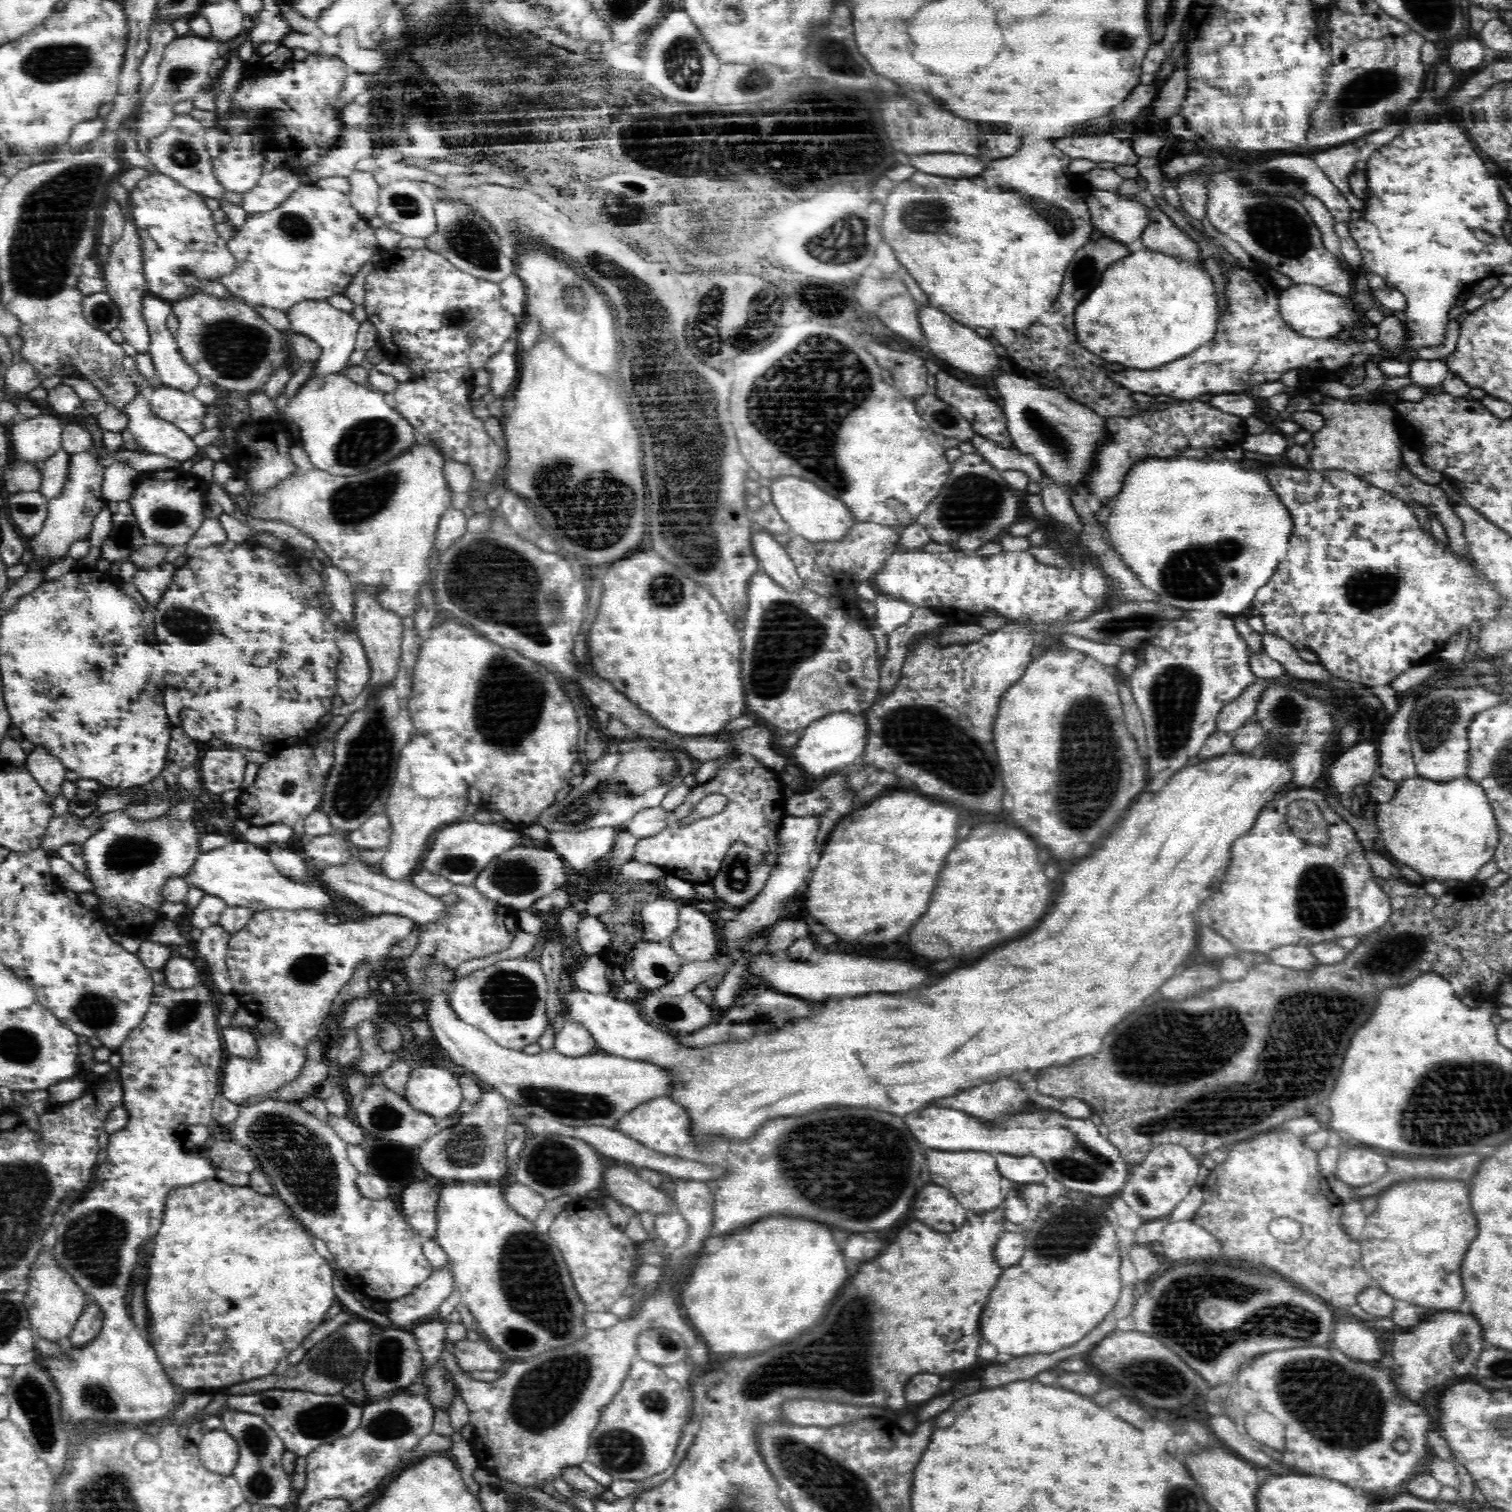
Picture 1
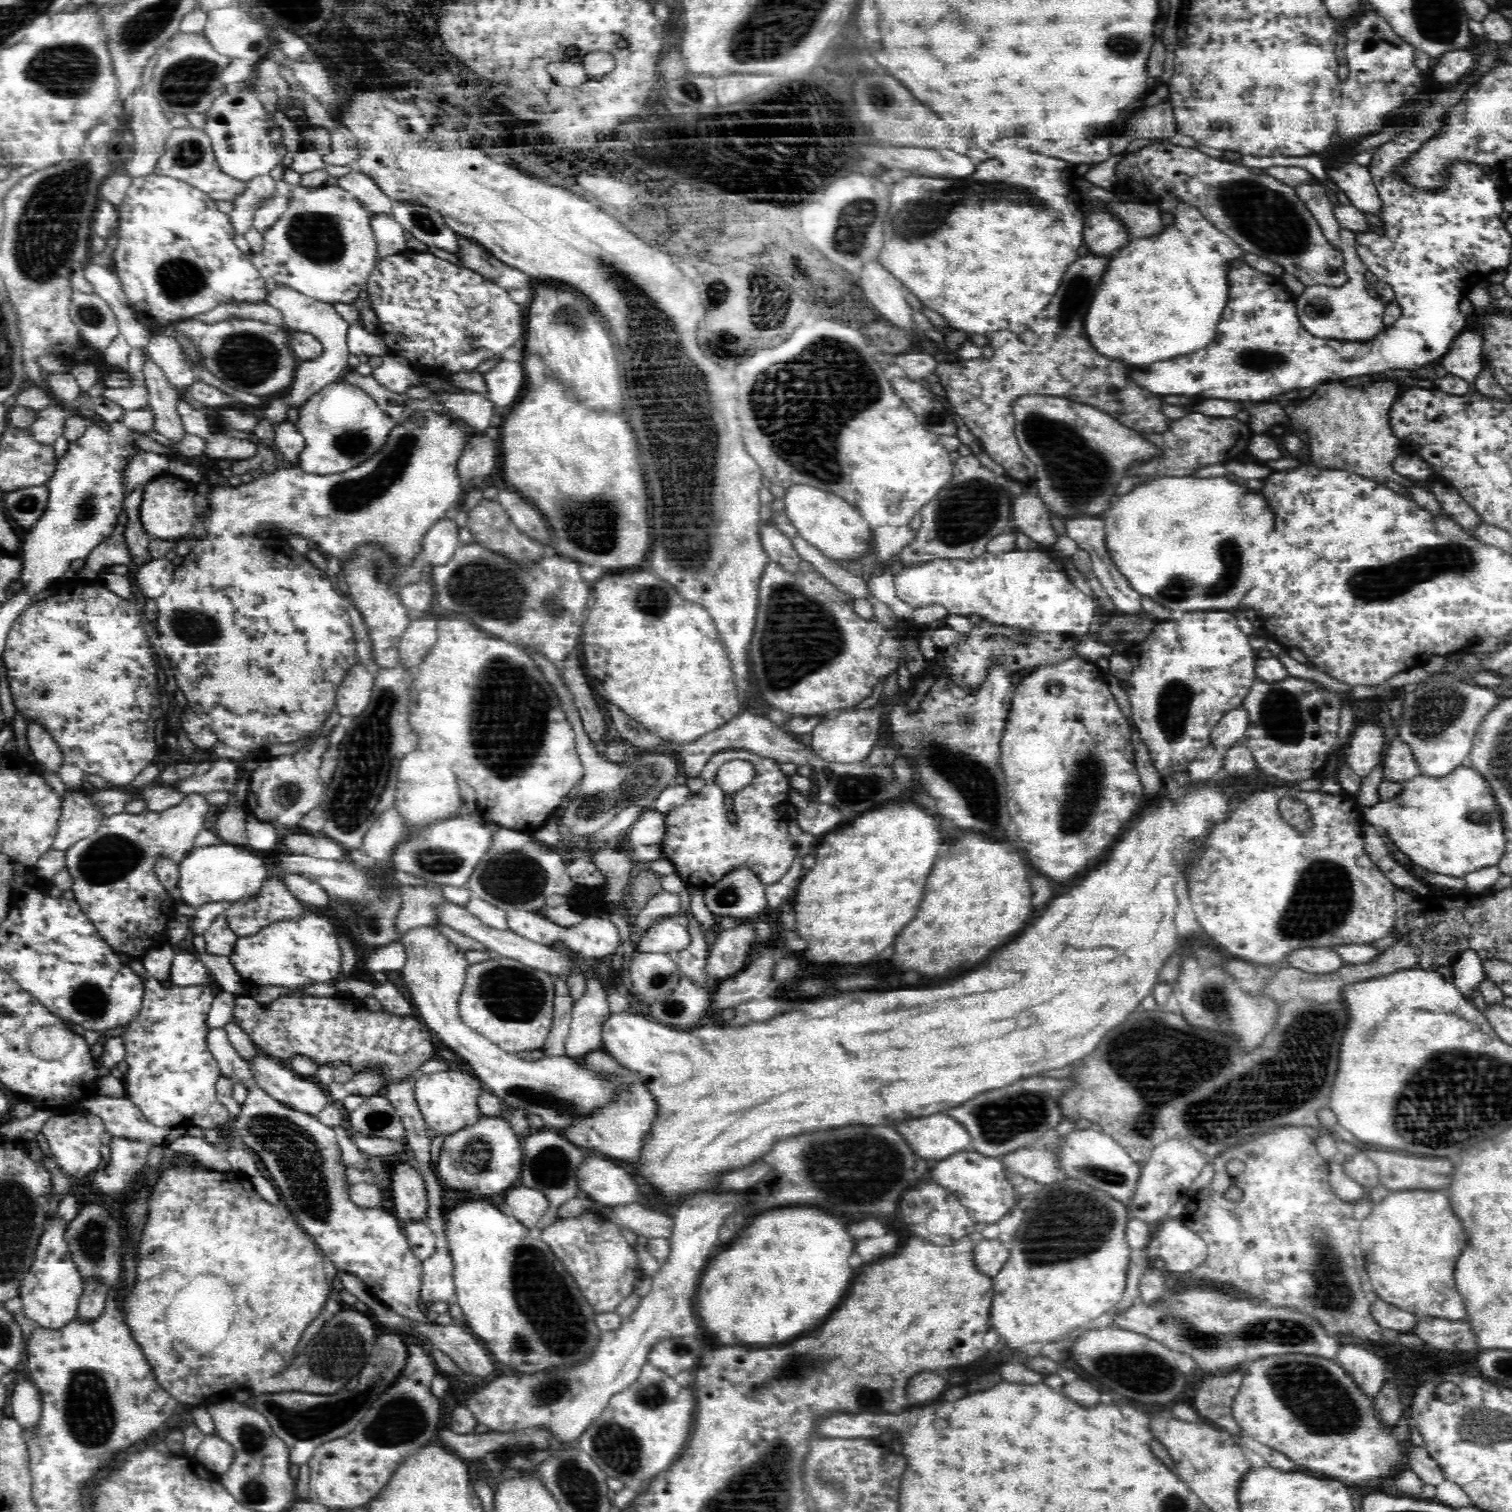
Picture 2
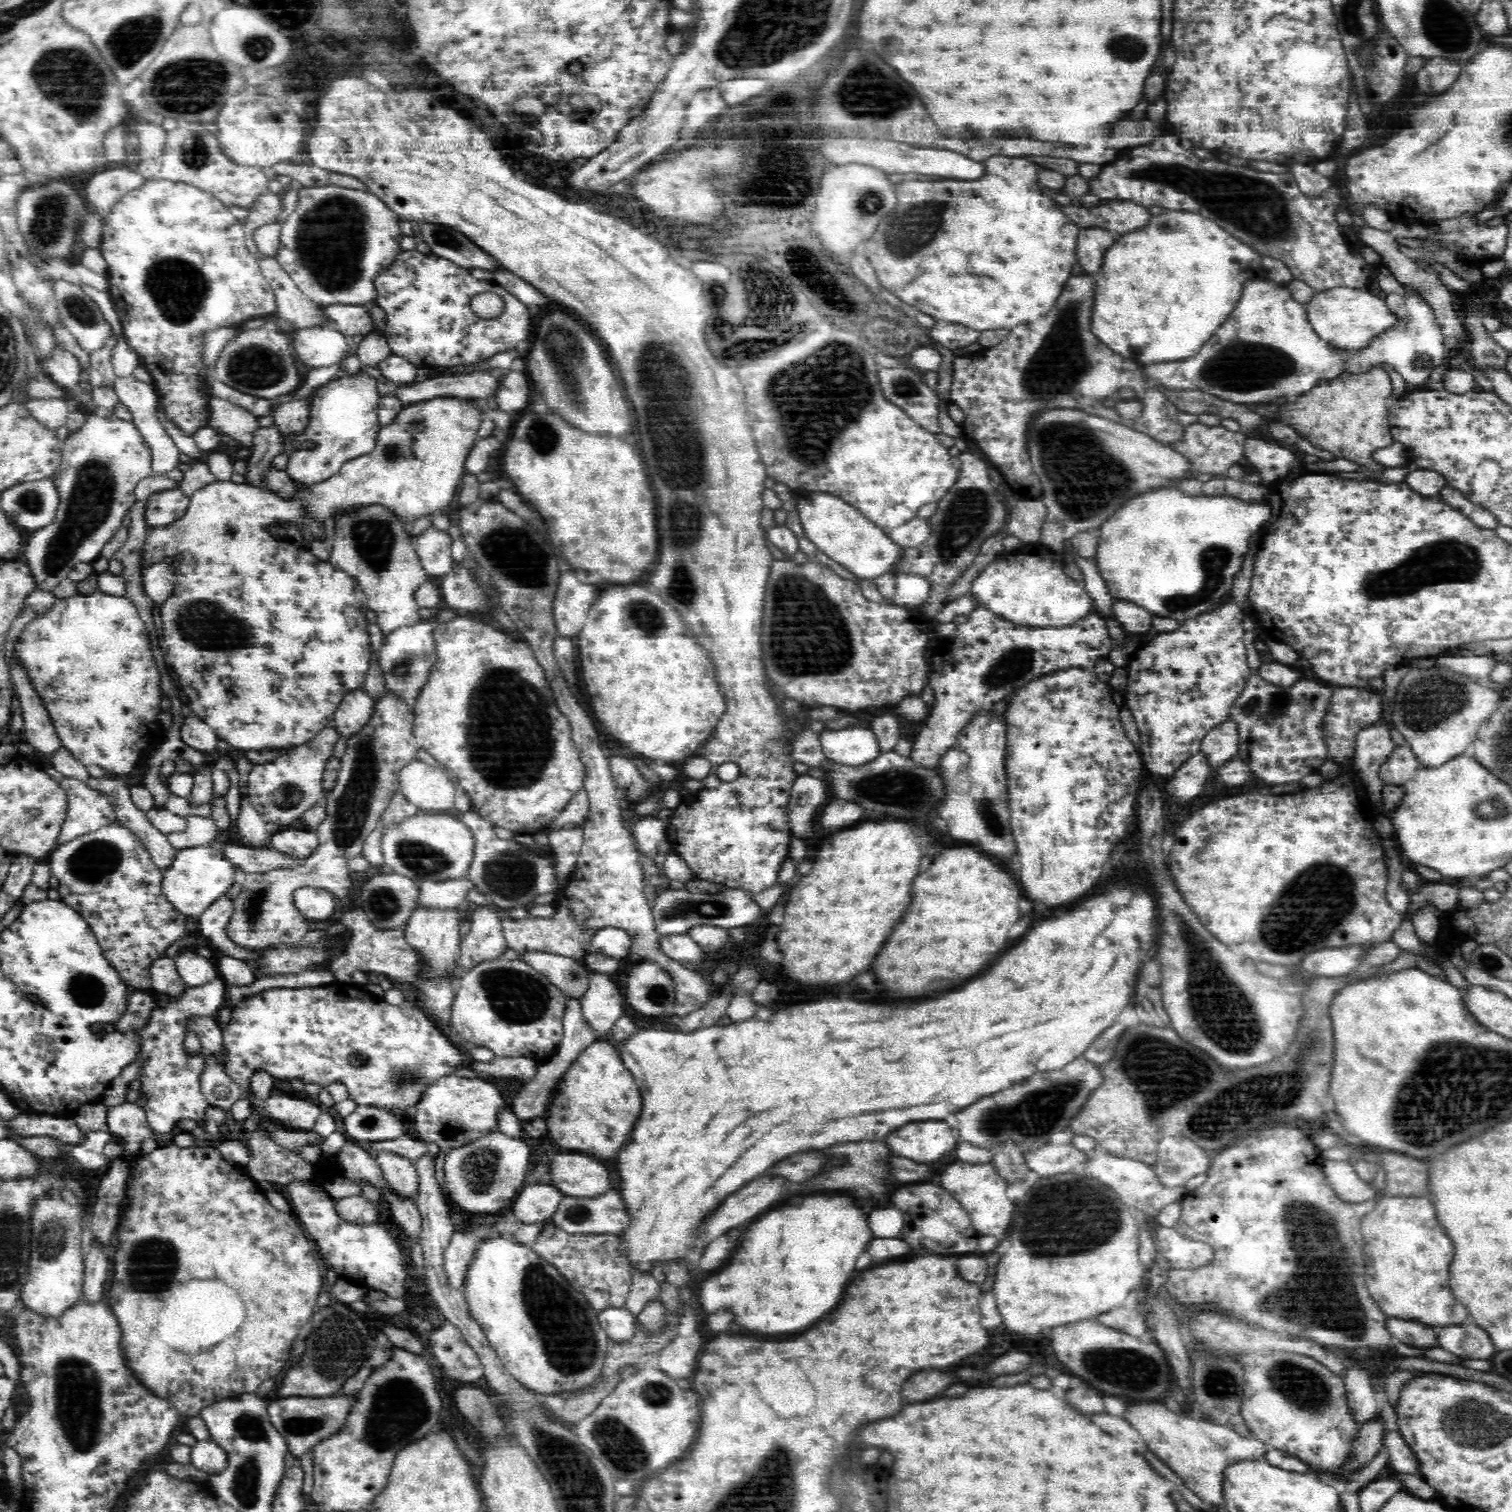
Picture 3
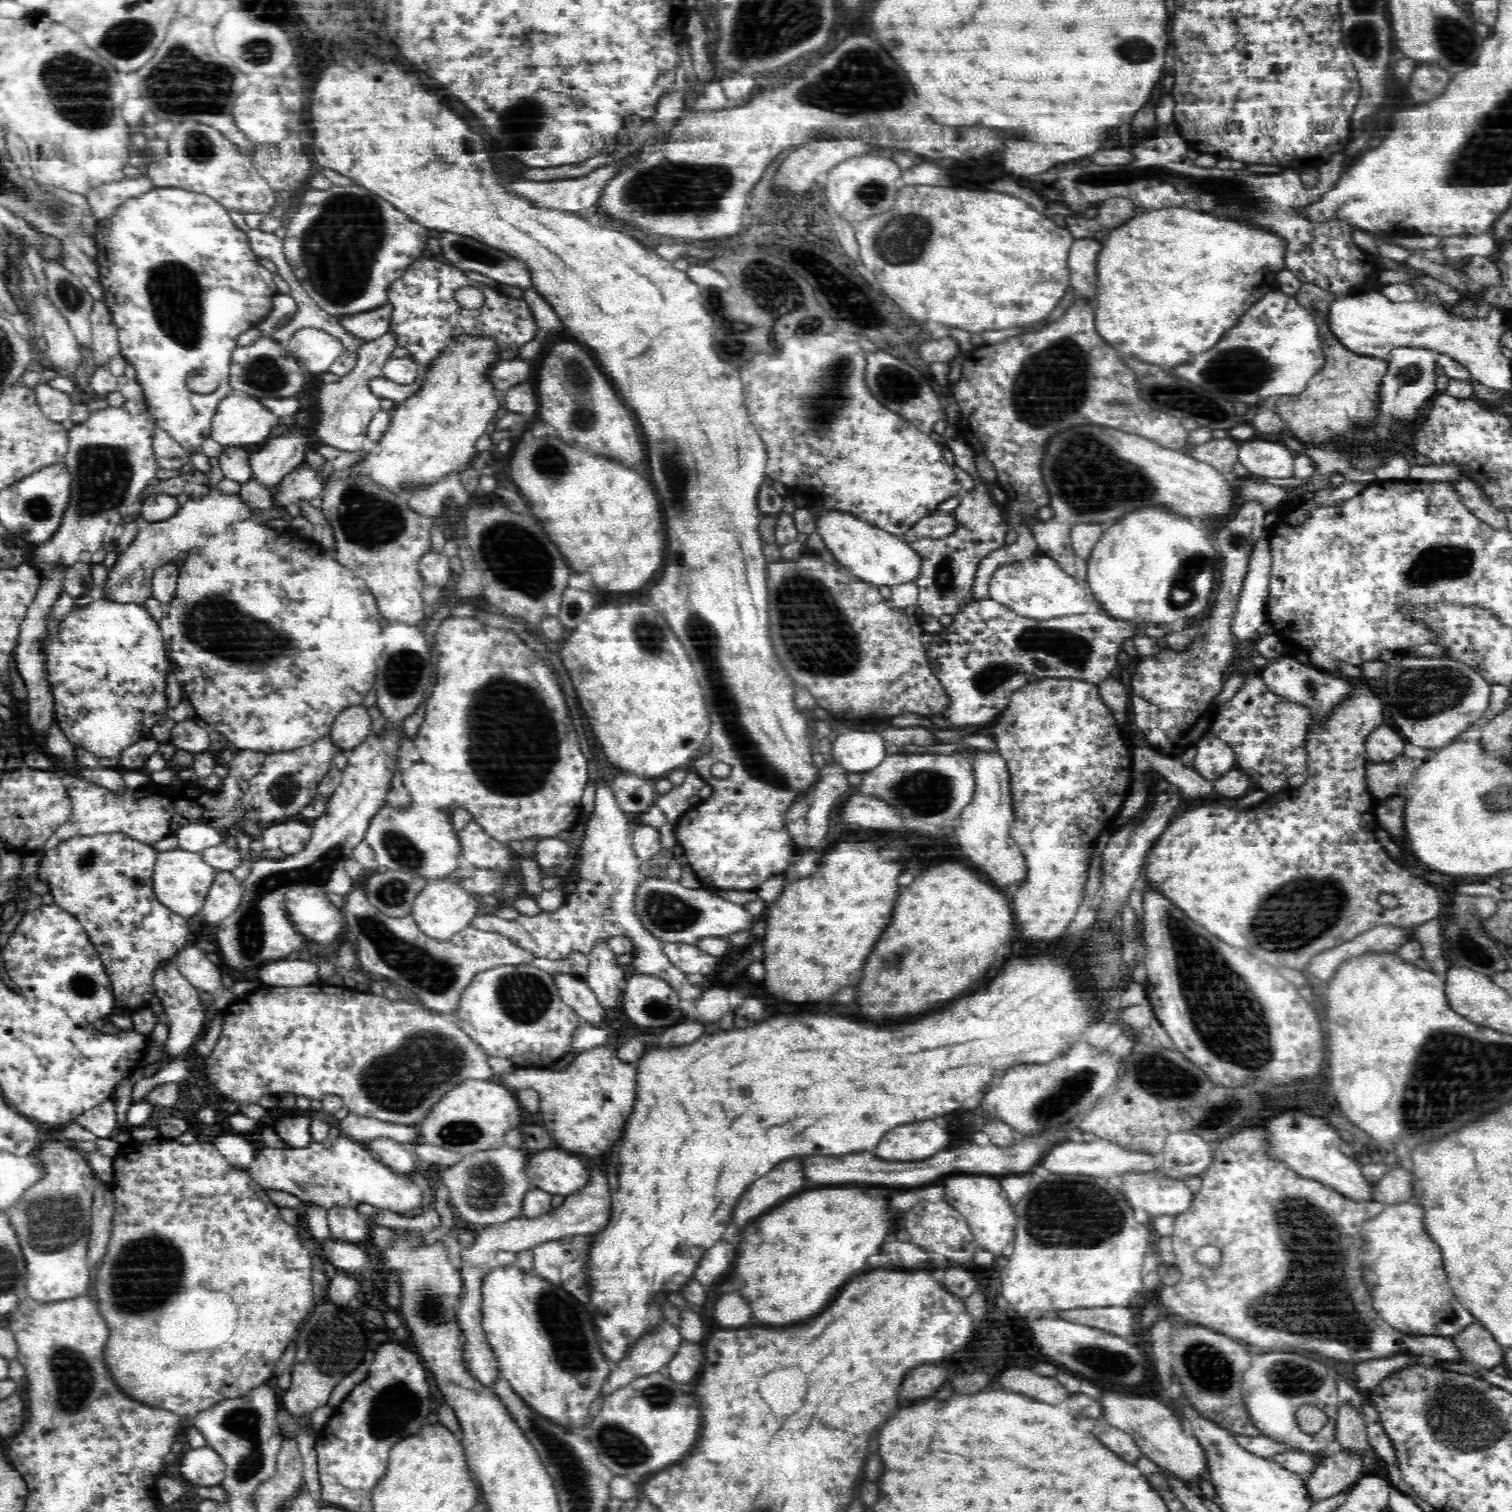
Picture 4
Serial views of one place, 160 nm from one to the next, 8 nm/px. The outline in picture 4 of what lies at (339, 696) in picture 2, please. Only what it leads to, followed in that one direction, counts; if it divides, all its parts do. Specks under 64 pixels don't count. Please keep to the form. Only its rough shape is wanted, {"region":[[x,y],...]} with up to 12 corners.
{"region":[[364,706],[341,712],[329,738],[336,750],[356,750],[370,736]]}

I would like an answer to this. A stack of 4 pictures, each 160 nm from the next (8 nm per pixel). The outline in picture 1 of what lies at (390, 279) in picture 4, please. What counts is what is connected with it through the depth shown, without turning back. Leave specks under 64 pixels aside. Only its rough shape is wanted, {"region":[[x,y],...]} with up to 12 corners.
{"region":[[302,184],[227,244],[234,298],[346,296],[380,244],[349,196]]}

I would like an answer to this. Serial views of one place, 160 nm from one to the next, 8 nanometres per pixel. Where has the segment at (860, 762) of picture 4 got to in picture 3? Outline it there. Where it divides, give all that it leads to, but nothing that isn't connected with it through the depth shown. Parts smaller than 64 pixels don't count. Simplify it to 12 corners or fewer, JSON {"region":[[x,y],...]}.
{"region":[[871,728],[821,733],[826,758],[860,767],[881,754]]}

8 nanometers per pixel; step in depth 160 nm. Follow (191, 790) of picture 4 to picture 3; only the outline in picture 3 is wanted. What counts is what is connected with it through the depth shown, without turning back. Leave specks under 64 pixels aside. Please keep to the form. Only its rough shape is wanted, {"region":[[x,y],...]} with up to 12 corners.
{"region":[[65,777],[70,812],[57,845],[118,823],[105,793]]}

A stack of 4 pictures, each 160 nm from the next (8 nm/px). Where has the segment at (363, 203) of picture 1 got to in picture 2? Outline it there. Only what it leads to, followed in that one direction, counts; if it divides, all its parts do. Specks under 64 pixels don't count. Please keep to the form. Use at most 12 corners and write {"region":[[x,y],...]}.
{"region":[[354,170],[337,185],[392,219],[394,201],[374,181]]}

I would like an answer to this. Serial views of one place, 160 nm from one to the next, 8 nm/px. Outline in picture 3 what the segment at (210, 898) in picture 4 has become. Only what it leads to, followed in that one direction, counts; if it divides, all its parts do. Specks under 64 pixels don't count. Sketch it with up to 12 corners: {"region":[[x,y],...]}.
{"region":[[222,892],[200,918],[210,946],[243,961],[263,954],[239,950],[226,936],[233,900]]}

